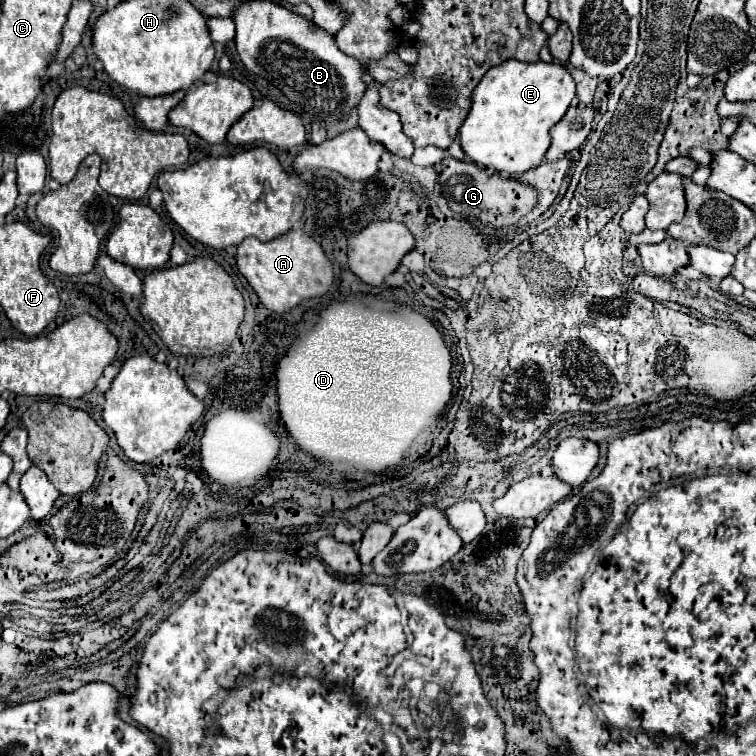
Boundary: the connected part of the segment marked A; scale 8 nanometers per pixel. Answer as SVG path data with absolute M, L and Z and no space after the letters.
M300 228L290 230L270 242L246 238L242 244L238 244L236 264L258 294L260 302L272 312L286 312L288 308L298 306L302 300L324 296L334 280L332 264L322 246Z

